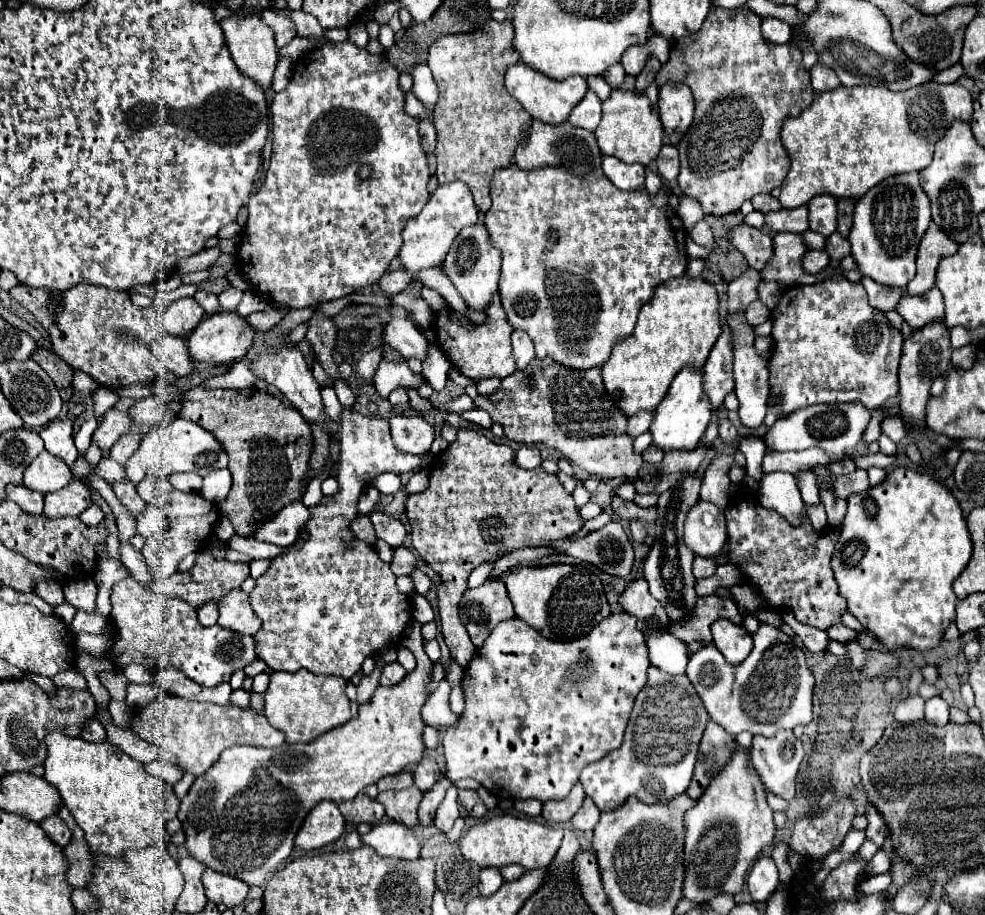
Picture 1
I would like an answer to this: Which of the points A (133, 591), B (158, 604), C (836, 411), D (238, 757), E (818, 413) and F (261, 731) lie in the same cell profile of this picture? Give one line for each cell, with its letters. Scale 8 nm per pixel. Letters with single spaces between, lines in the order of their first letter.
A B
C E
D
F

